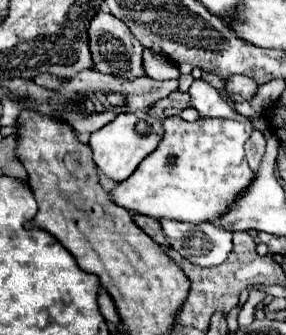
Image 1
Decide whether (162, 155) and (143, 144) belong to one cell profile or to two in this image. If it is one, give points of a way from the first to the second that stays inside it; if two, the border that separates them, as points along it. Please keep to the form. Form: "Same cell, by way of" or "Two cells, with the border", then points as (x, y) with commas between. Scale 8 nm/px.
Two cells, with the border (118, 183), (127, 181), (128, 177), (131, 177), (132, 173), (138, 168), (138, 165), (158, 147), (163, 137), (161, 120)

